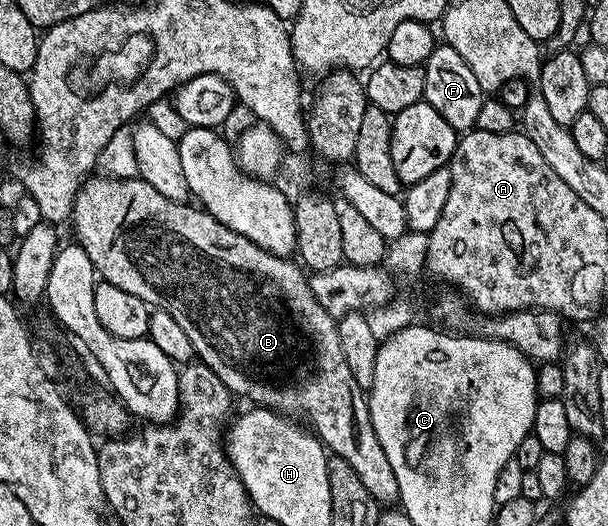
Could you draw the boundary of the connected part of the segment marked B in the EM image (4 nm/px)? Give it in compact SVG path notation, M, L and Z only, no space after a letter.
M88 177L81 185L81 189L75 198L70 222L75 223L76 237L74 238L85 249L85 253L89 255L89 260L95 266L98 278L104 283L117 285L117 289L125 289L125 293L133 293L133 297L141 297L141 301L145 301L147 306L152 309L169 313L169 317L173 317L173 321L177 321L177 325L181 325L181 329L185 329L189 341L193 341L193 349L198 362L204 363L209 369L213 369L213 373L217 373L217 377L221 377L221 381L226 385L232 396L239 398L240 395L241 398L248 399L248 404L266 407L282 416L307 415L308 421L311 422L310 430L318 436L320 442L331 455L349 461L351 468L357 469L357 477L361 477L365 489L369 489L369 493L375 499L375 502L380 505L391 502L391 504L394 504L399 497L397 481L393 477L393 465L389 465L389 457L385 457L385 449L381 449L381 441L377 441L377 433L373 429L373 421L367 408L367 395L364 388L357 385L357 380L354 379L352 371L349 370L349 365L345 365L345 353L341 353L341 339L337 337L339 324L332 315L325 313L325 309L321 309L321 305L313 297L304 268L290 258L275 256L273 253L259 248L248 237L243 237L241 233L227 228L204 209L195 205L190 207L190 202L178 203L169 197L161 197L161 193L157 193L157 189L153 189L153 185L149 185L144 179L138 177L134 179L95 178Z

